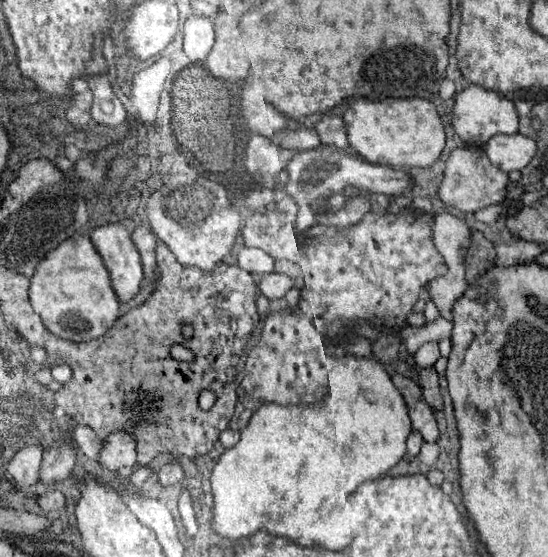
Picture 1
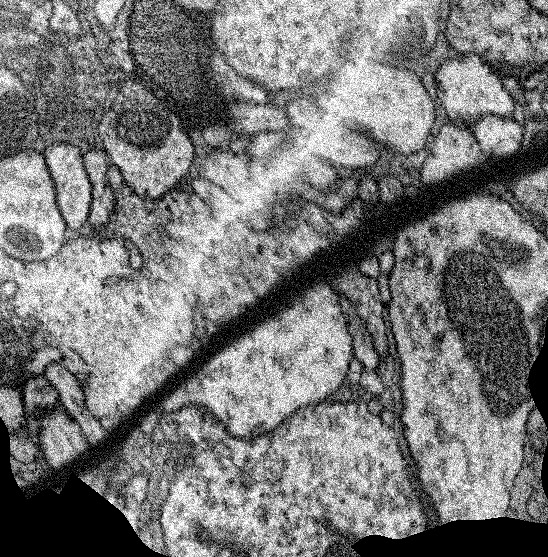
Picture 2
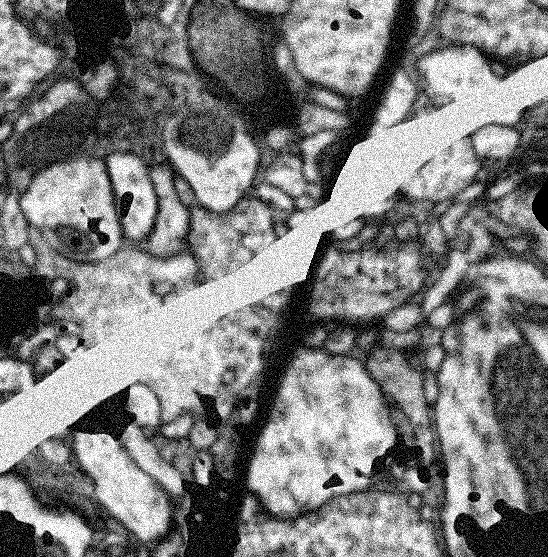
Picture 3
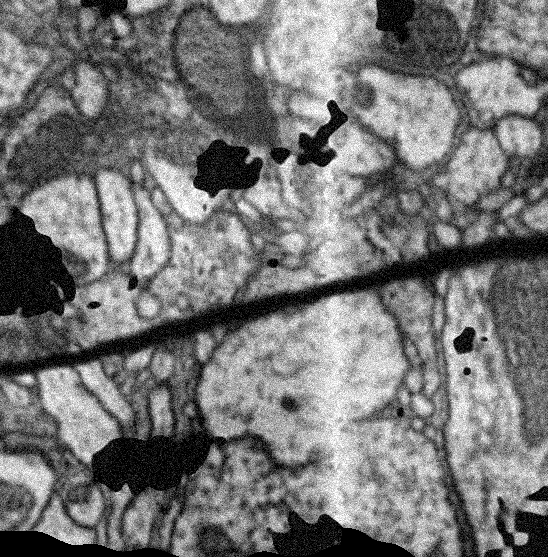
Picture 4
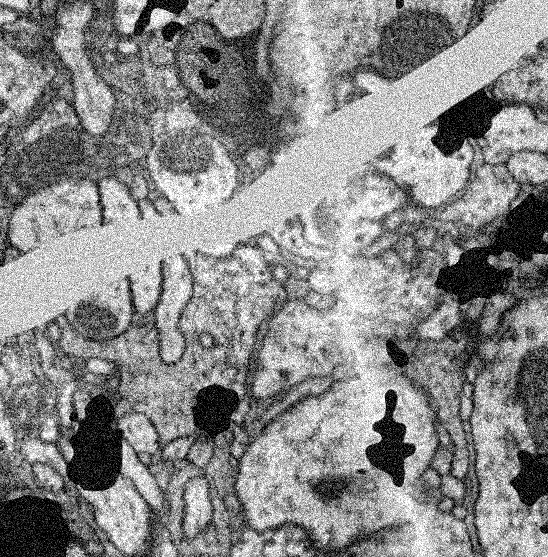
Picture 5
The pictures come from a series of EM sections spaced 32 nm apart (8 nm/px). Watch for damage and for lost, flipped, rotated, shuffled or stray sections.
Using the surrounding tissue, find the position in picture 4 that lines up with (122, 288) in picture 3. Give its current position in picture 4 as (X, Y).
(114, 308)

